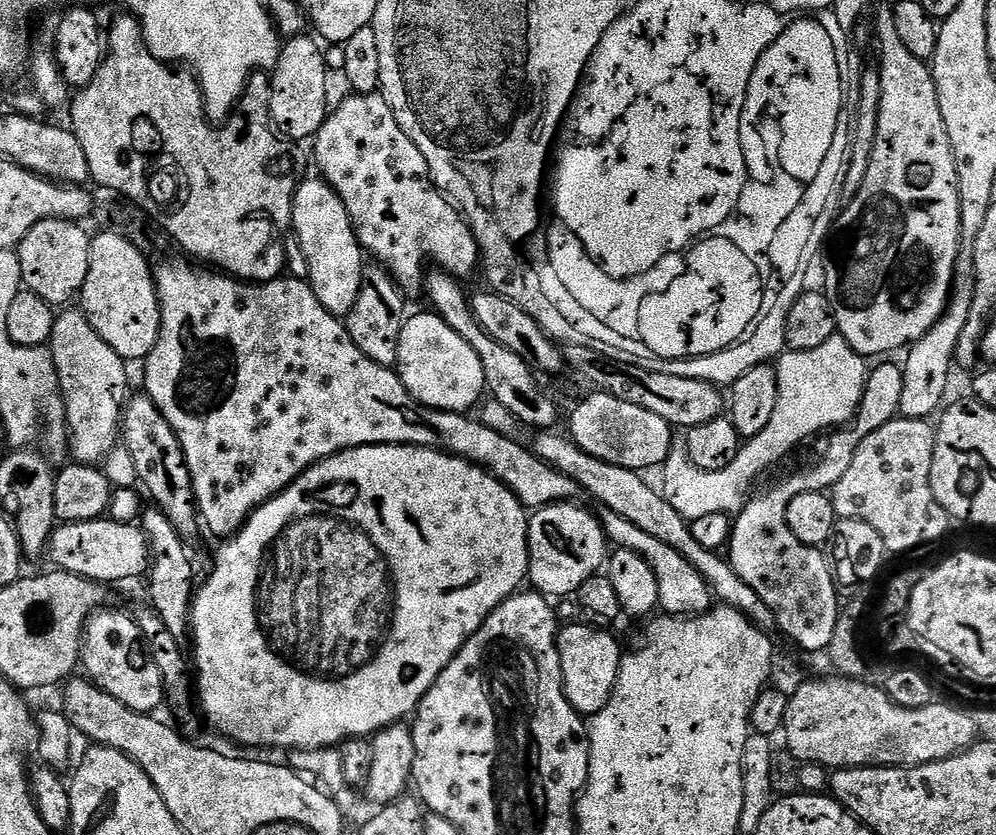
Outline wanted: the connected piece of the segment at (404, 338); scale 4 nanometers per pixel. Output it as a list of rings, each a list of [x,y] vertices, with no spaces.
[[[435,311],[420,312],[417,316],[409,315],[402,326],[402,334],[398,342],[398,358],[395,371],[400,373],[400,380],[410,390],[410,394],[419,404],[425,408],[437,408],[443,412],[467,413],[480,400],[480,395],[485,395],[484,371],[482,370],[482,358],[462,342],[458,334]]]

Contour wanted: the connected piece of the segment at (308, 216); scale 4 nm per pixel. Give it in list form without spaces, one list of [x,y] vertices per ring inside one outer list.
[[[323,178],[301,179],[296,185],[292,203],[291,231],[302,242],[308,267],[307,281],[311,284],[318,302],[330,310],[330,314],[347,317],[358,302],[360,287],[364,281],[366,253],[360,247],[352,219],[342,198]]]

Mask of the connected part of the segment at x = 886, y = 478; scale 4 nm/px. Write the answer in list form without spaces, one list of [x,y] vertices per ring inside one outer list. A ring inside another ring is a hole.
[[[900,416],[886,422],[886,426],[878,426],[874,434],[860,437],[858,450],[854,450],[854,462],[850,462],[846,474],[842,474],[842,478],[838,478],[836,485],[830,489],[837,517],[842,520],[861,520],[866,522],[866,526],[874,526],[889,553],[908,552],[919,544],[932,544],[942,539],[948,532],[950,517],[938,498],[934,498],[934,490],[930,486],[935,441],[933,421],[915,416]]]

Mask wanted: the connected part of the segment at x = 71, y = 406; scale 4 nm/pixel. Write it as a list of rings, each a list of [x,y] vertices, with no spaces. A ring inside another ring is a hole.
[[[76,306],[57,315],[50,347],[60,383],[60,395],[64,398],[71,459],[77,464],[103,465],[122,432],[124,405],[130,396],[129,365],[114,354],[106,342],[102,342],[98,330],[90,326],[86,314]]]

